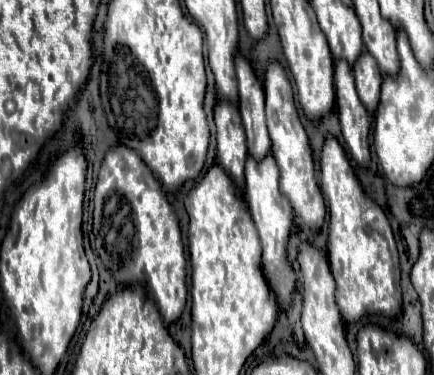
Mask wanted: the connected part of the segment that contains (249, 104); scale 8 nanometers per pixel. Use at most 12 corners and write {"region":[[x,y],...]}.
{"region":[[235,56],[239,112],[253,158],[265,158],[271,138],[265,94],[249,60]]}

